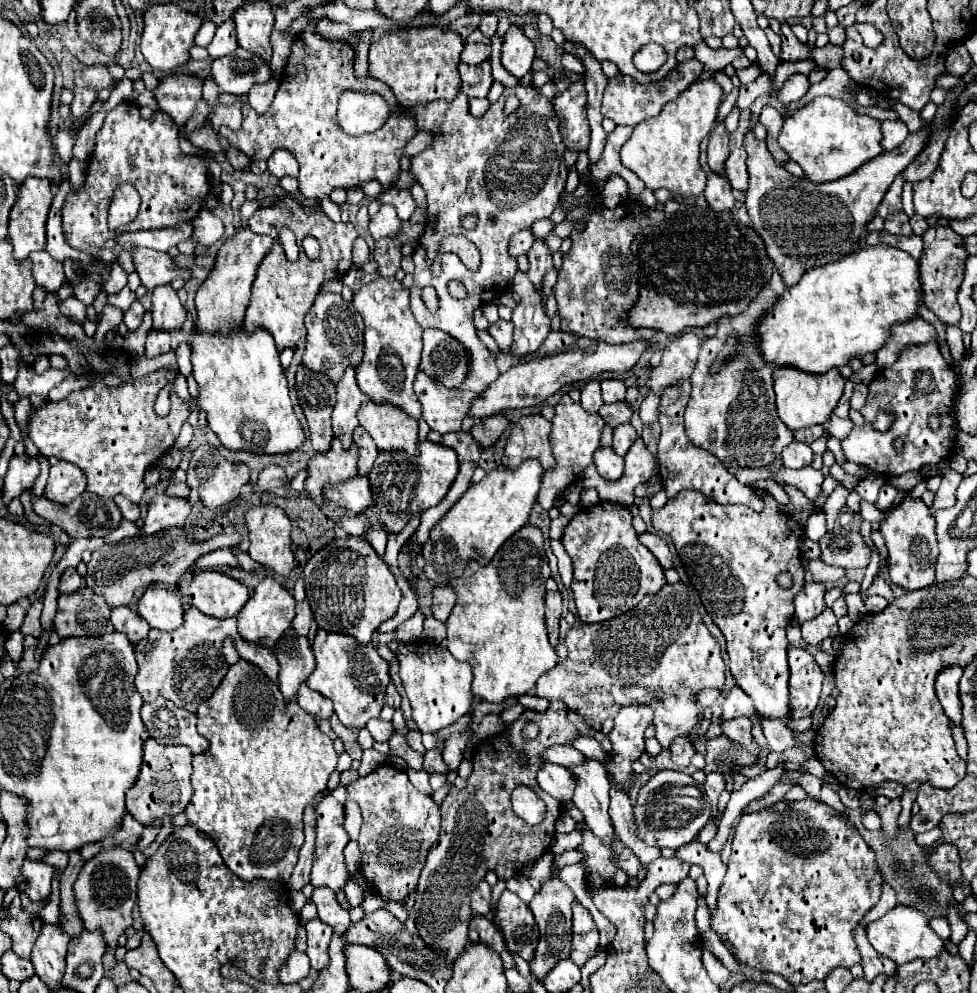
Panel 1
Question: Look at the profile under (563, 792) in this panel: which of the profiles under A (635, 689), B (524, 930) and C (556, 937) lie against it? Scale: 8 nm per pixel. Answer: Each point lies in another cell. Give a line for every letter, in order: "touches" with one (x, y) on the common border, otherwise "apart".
A: apart
B: apart
C: apart

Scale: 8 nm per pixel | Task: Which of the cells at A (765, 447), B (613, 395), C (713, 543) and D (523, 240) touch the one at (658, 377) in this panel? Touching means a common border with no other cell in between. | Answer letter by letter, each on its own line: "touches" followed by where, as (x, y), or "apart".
A: touches (697, 358)
B: apart
C: apart
D: apart

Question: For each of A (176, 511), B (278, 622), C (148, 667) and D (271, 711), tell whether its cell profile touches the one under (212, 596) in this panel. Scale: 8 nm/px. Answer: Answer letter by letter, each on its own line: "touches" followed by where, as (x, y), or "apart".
A: apart
B: touches (244, 605)
C: touches (209, 615)
D: apart

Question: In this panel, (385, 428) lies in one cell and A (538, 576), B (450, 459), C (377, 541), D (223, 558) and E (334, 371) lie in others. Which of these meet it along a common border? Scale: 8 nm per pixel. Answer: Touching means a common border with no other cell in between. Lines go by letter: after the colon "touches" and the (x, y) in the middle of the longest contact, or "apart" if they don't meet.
A: apart
B: touches (402, 450)
C: apart
D: apart
E: apart

